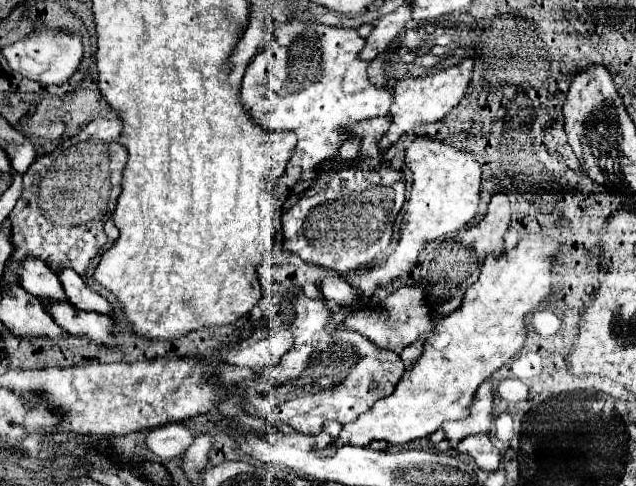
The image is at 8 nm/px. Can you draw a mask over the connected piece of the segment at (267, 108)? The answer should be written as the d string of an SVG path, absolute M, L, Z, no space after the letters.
M289 20L273 26L273 36L269 46L256 54L248 65L241 85L241 104L243 110L255 124L261 124L267 132L289 131L297 134L297 148L291 156L285 174L275 182L275 186L293 186L299 180L313 180L323 164L337 158L341 144L349 138L349 124L361 122L375 116L385 116L391 106L391 88L375 86L367 80L369 62L359 60L359 52L365 40L359 38L357 30L333 28L313 22Z

